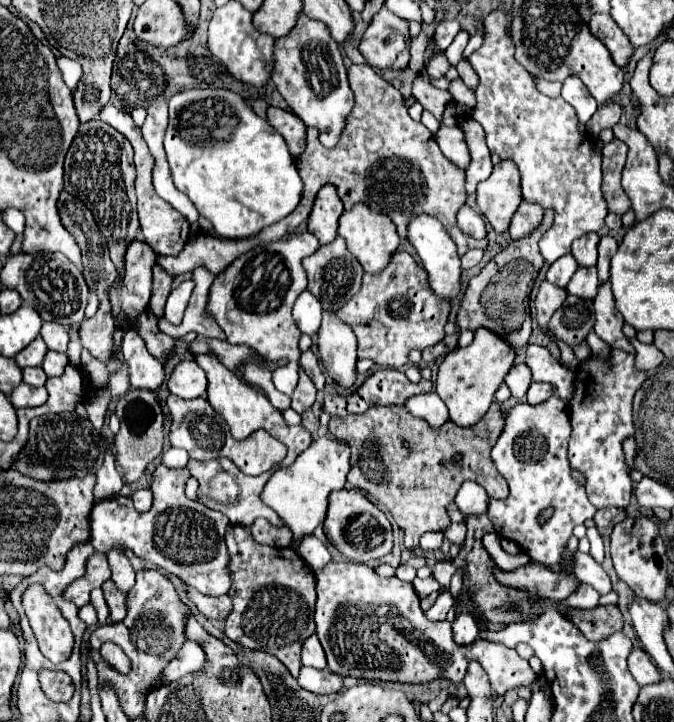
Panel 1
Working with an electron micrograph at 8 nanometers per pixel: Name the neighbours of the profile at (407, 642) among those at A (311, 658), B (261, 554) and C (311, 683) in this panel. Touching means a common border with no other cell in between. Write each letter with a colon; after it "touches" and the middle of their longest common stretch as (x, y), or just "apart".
A: touches (322, 648)
B: touches (315, 602)
C: touches (334, 672)

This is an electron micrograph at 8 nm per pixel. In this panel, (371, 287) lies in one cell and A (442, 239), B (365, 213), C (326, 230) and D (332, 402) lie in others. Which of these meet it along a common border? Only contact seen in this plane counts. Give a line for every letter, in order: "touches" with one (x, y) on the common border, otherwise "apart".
A: touches (430, 285)
B: touches (383, 267)
C: apart
D: touches (390, 367)

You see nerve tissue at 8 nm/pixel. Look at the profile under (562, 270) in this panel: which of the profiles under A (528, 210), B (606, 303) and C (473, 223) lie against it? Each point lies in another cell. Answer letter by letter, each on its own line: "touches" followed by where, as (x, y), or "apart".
A: apart
B: apart
C: apart

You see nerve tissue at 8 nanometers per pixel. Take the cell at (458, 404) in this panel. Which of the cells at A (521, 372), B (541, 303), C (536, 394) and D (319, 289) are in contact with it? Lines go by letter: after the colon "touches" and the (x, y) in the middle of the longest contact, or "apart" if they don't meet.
A: touches (507, 373)
B: apart
C: apart
D: apart

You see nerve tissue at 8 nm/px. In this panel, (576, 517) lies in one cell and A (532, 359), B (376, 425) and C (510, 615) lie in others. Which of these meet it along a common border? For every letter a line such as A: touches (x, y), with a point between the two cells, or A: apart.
A: touches (560, 398)
B: touches (497, 465)
C: touches (490, 521)

